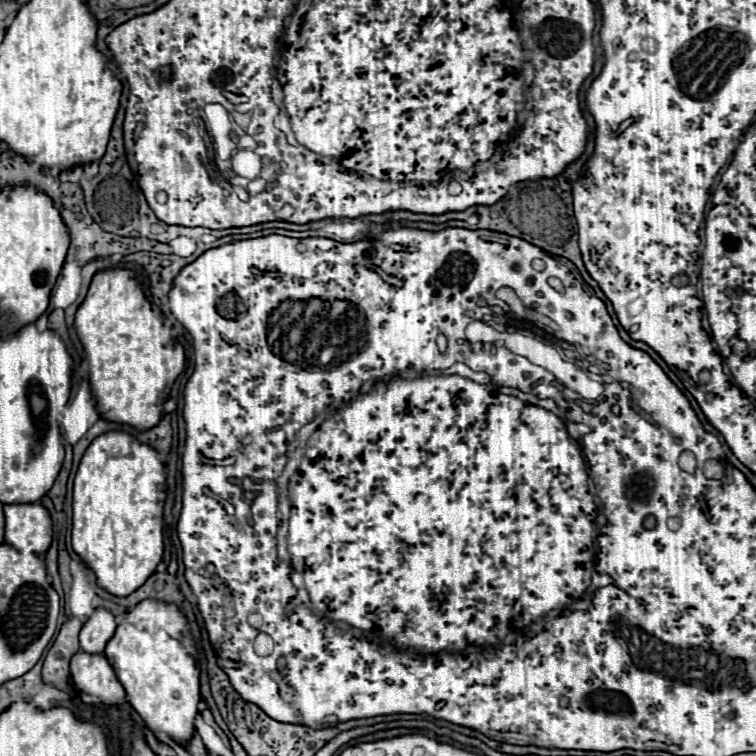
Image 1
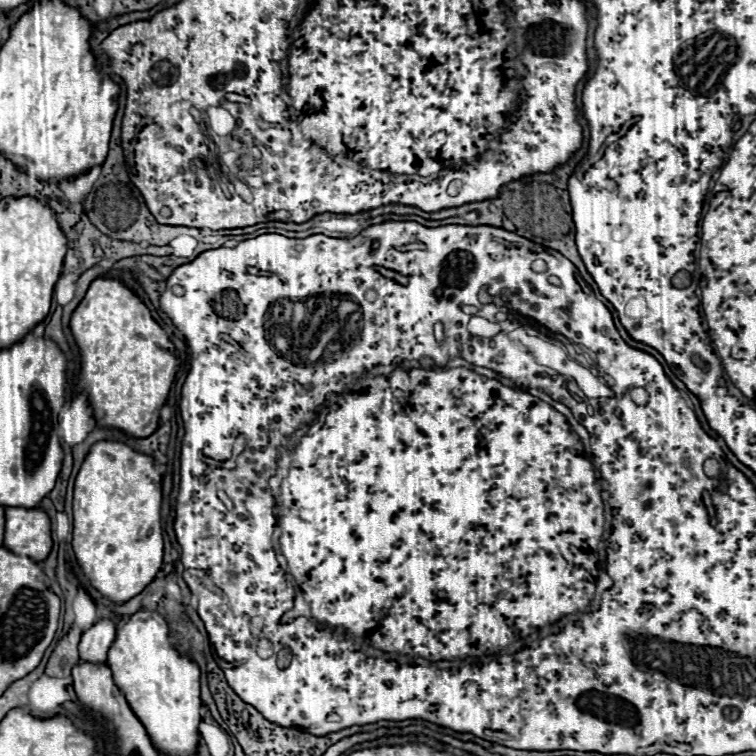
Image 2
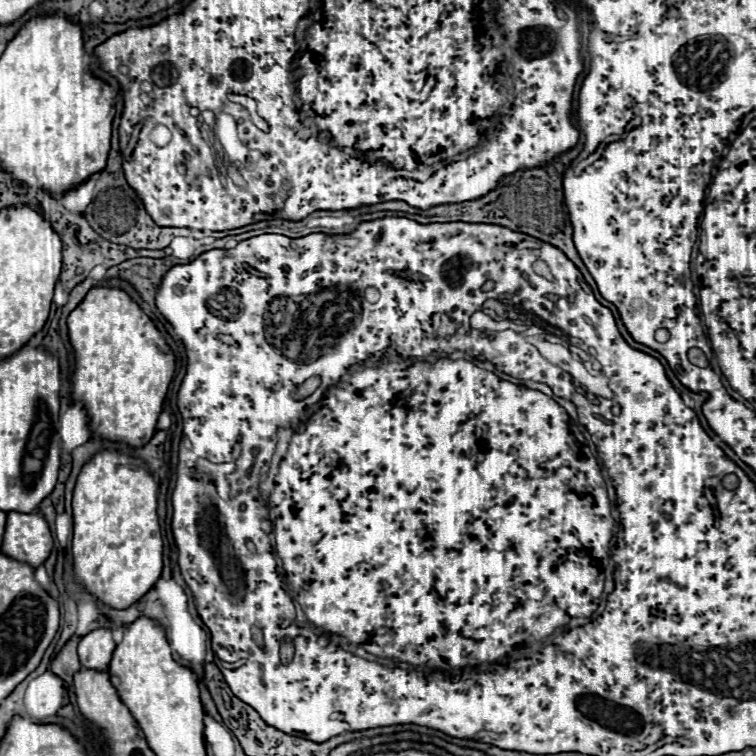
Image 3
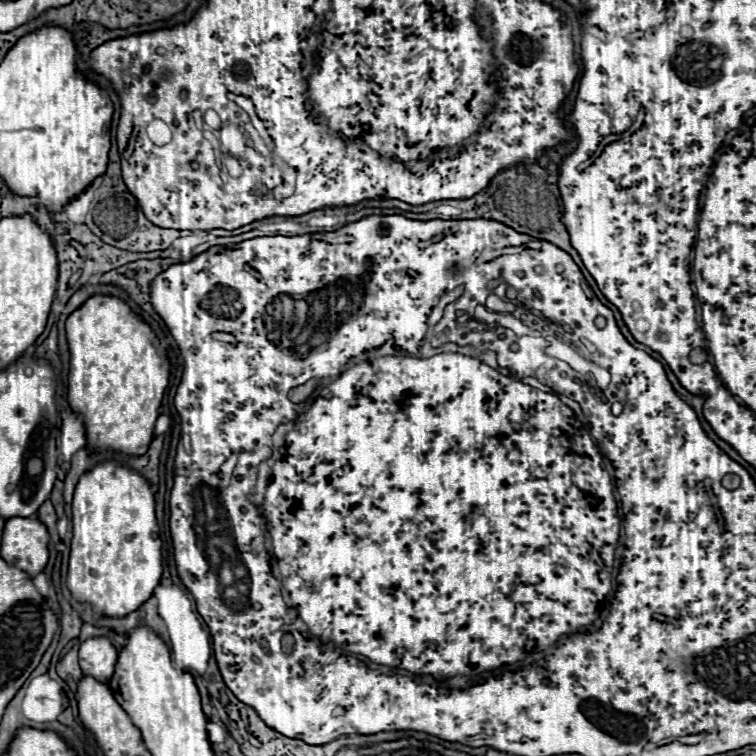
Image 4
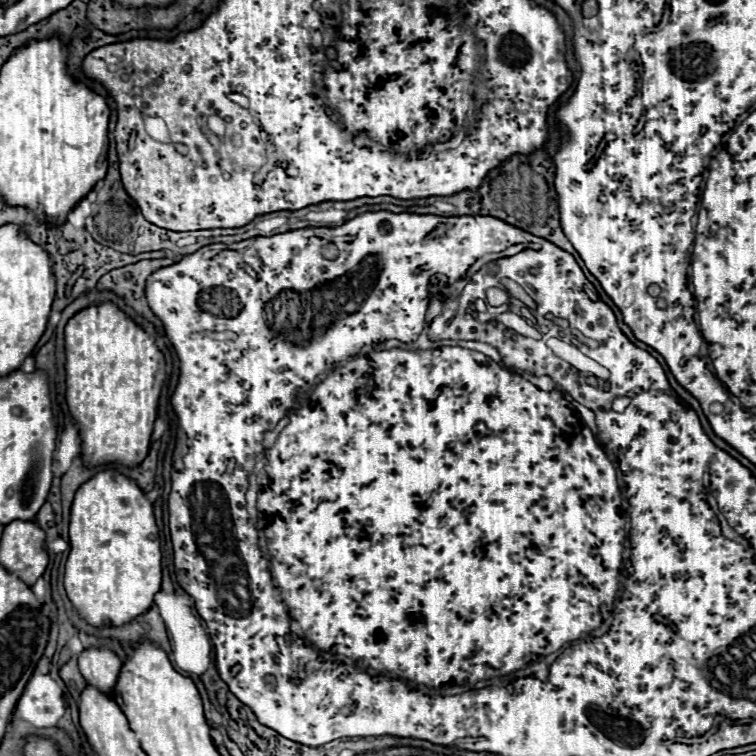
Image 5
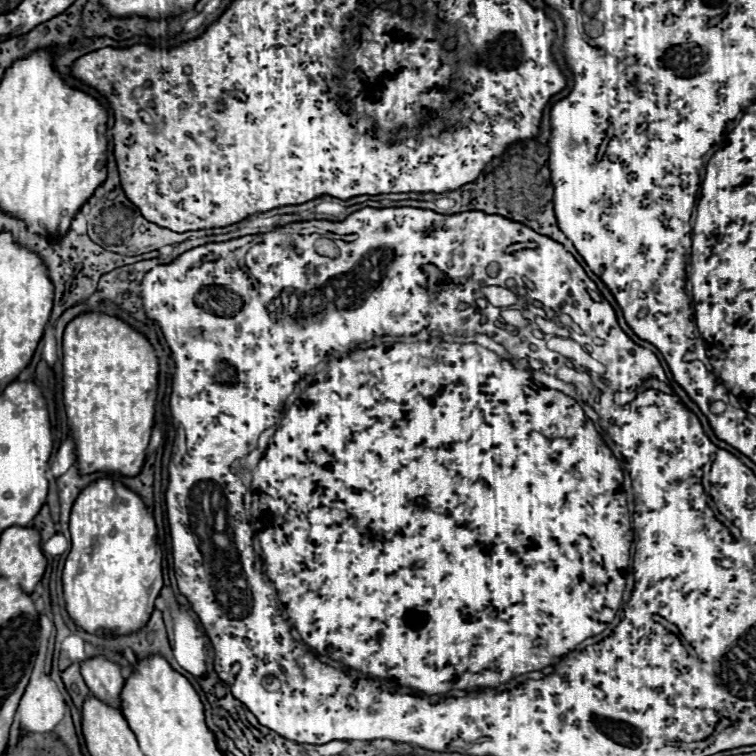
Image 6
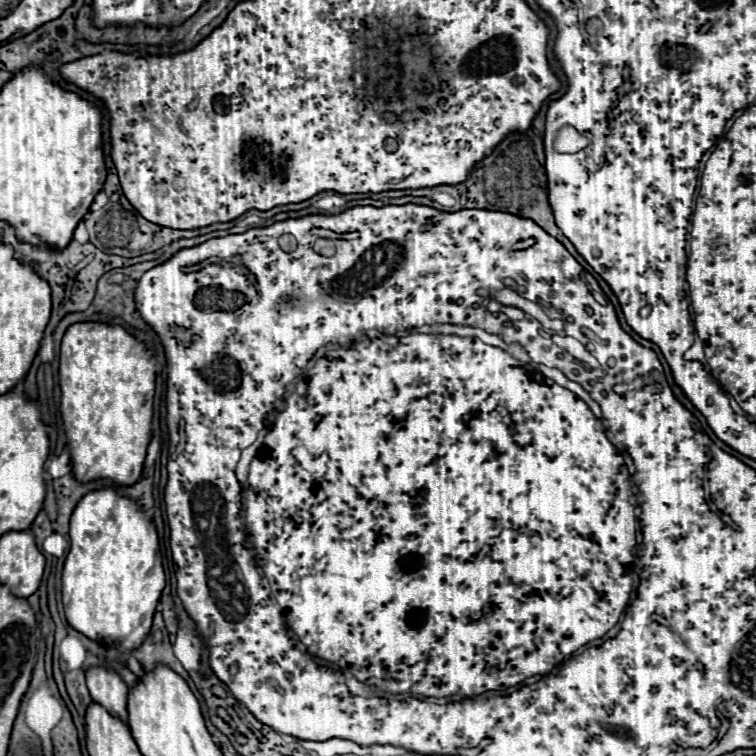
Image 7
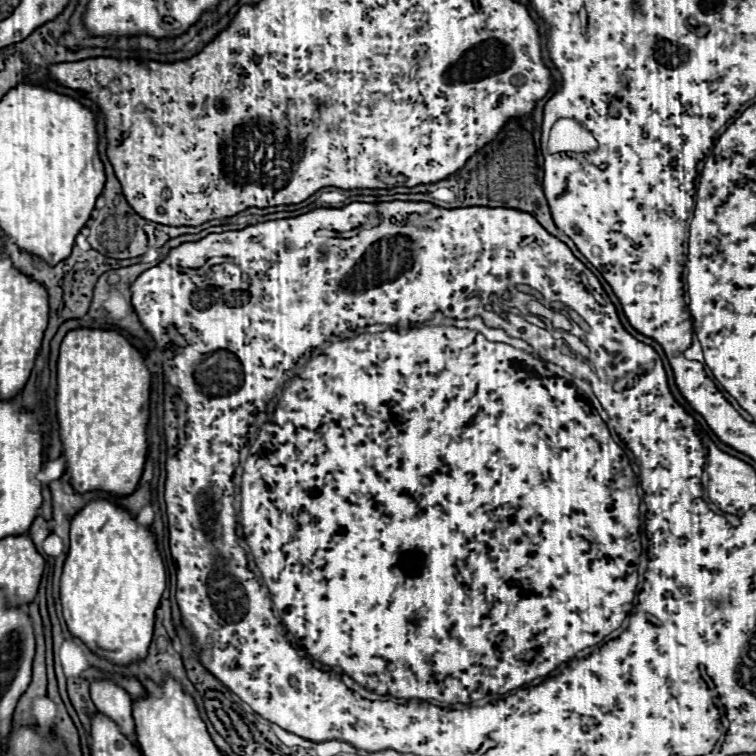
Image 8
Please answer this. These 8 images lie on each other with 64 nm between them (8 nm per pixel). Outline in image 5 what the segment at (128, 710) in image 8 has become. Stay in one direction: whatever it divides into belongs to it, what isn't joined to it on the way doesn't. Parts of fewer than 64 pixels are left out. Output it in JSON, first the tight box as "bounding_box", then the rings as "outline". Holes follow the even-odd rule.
{"bounding_box":[78,648,122,696],"outline":[[[90,648],[78,656],[78,666],[82,676],[90,686],[102,690],[102,694],[112,696],[122,662],[118,656],[104,648]]]}

